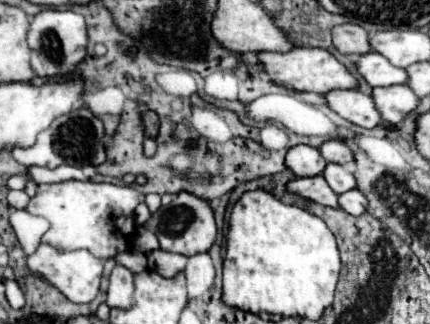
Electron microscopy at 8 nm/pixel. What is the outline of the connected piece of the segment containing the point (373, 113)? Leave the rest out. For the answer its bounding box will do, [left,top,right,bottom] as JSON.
[326,89,396,131]

